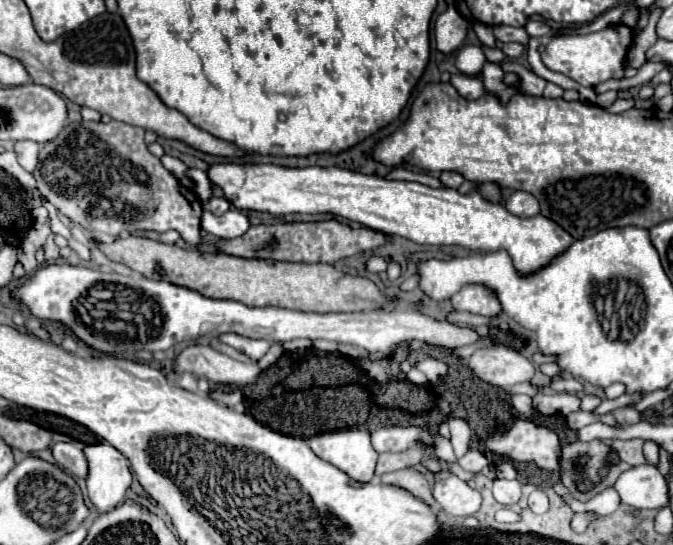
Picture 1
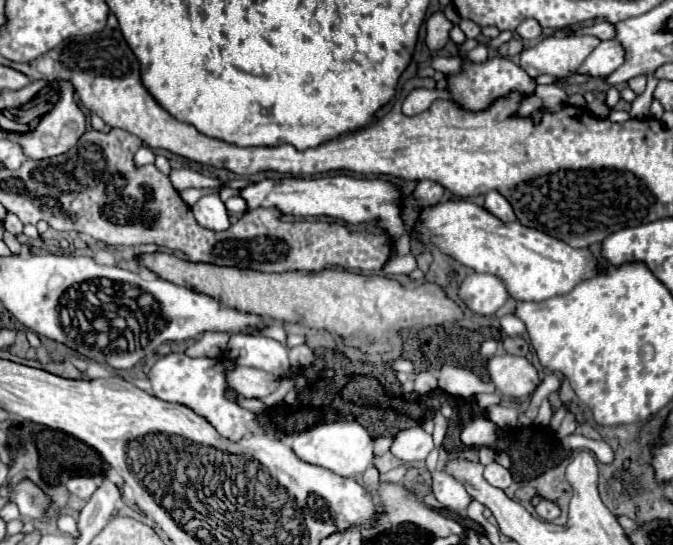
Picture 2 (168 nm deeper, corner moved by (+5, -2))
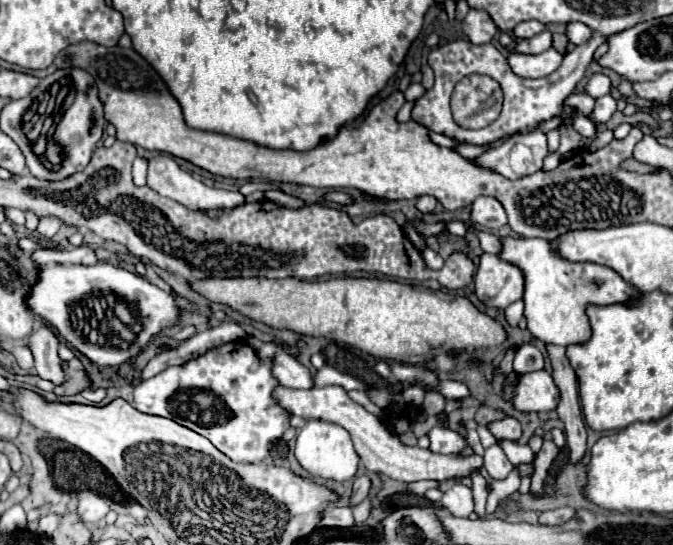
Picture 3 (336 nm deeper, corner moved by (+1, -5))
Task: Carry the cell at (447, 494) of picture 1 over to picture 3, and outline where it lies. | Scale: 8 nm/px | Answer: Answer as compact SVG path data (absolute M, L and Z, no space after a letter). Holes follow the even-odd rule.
M457 482L453 488L449 488L443 498L441 498L441 504L453 514L453 516L461 516L461 518L467 518L471 512L473 512L473 494L471 494L471 488Z

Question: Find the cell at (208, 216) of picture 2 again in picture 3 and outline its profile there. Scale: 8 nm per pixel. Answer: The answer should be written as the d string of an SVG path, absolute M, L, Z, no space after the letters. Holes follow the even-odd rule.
M160 153L159 156L151 158L149 160L149 170L147 170L147 186L153 188L155 192L159 192L161 196L165 198L171 198L171 200L177 200L181 202L183 206L191 208L191 210L213 210L213 208L235 208L235 206L241 206L245 202L245 196L237 190L215 190L215 188L209 188L205 186L203 182L195 180L189 172L181 170L175 162L175 158L170 154Z

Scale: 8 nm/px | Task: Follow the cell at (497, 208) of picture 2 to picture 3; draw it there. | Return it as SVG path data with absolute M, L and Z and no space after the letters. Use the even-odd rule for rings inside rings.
M479 196L479 200L475 200L471 204L471 212L469 218L487 230L493 228L501 228L507 224L507 214L503 210L503 206L499 204L499 200L491 198L491 196Z

